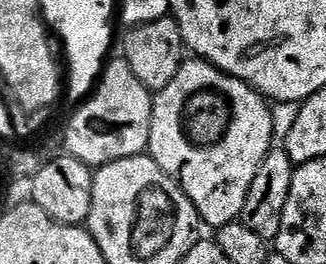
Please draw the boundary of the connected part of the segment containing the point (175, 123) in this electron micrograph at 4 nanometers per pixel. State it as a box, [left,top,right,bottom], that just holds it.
[148,58,276,230]

